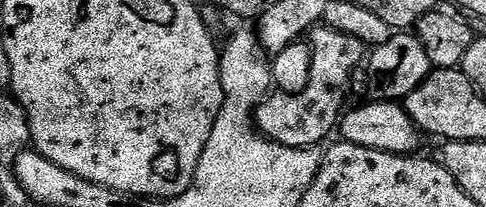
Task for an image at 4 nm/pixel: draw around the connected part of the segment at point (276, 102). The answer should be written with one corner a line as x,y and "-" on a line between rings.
325,24
315,26
308,35
308,41
312,52
312,76
308,80
308,88
299,94
271,93
252,115
258,133
276,144
301,150
317,147
327,141
325,138
333,130
335,133
347,105
346,96
351,93
352,72
363,65
368,54
367,47
360,40
344,36
344,32
336,32
336,28

